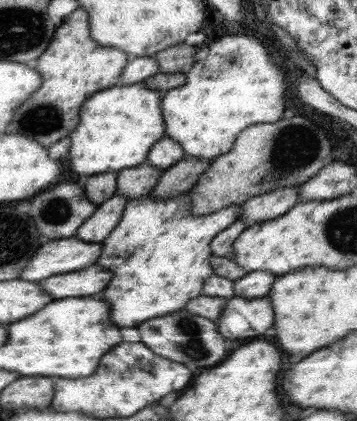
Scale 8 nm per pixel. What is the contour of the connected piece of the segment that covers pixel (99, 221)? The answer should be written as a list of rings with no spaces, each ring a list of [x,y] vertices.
[[[118,193],[100,204],[74,237],[82,241],[102,243],[114,231],[114,227],[117,227],[127,201],[127,197]]]

